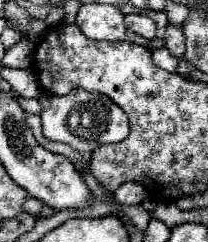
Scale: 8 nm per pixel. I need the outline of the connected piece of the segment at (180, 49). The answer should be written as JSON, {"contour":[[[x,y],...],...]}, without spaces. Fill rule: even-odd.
{"contour":[[[174,24],[166,26],[166,48],[178,58],[184,56],[184,32],[182,32],[182,26],[174,26]]]}

